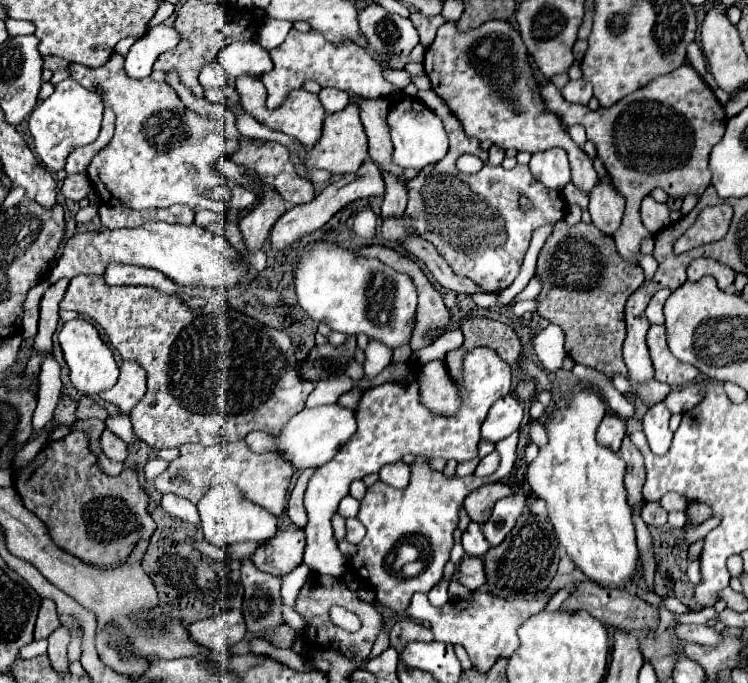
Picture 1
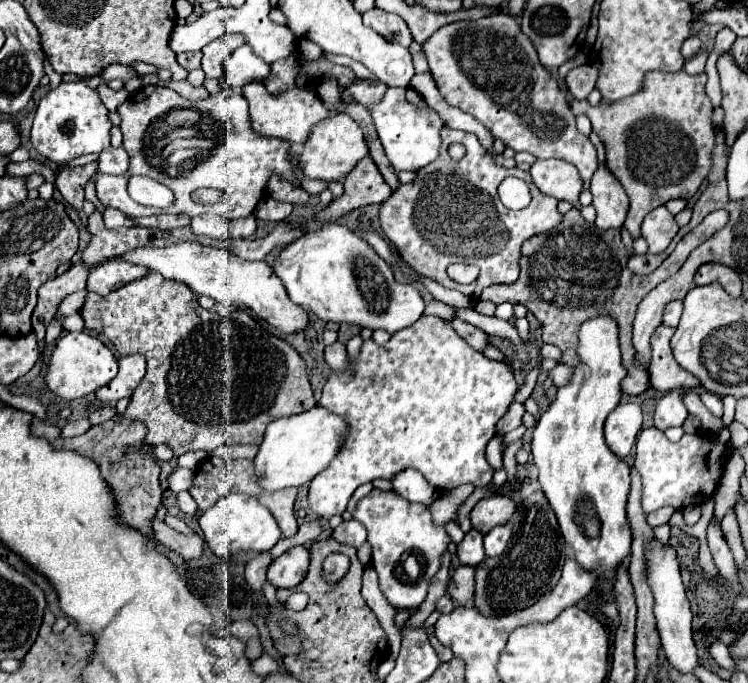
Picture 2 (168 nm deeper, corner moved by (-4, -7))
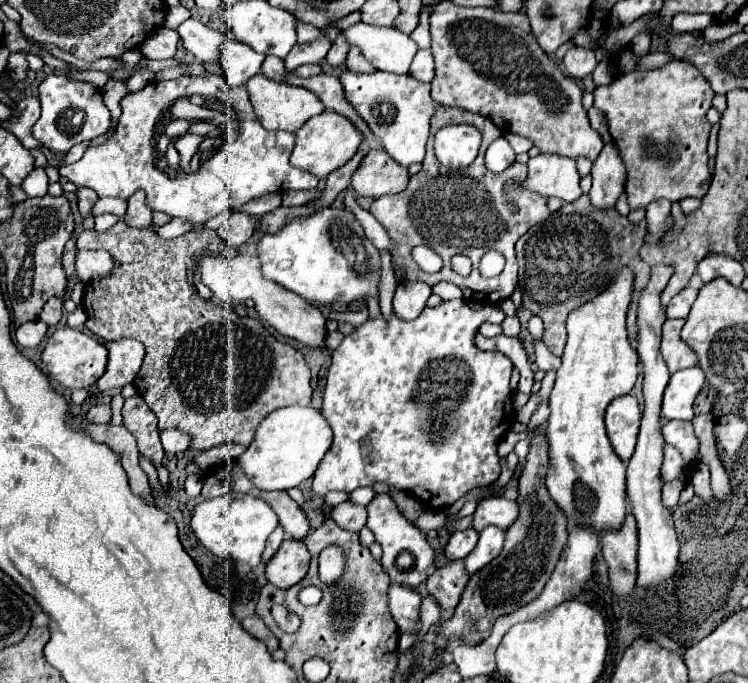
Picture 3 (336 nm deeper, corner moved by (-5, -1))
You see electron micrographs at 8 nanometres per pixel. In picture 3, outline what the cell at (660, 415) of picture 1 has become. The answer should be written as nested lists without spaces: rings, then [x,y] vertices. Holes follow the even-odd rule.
[[[698,365],[676,371],[670,377],[670,383],[664,391],[662,415],[666,419],[692,421],[692,417],[694,417],[692,405],[702,387],[704,387],[704,373]]]

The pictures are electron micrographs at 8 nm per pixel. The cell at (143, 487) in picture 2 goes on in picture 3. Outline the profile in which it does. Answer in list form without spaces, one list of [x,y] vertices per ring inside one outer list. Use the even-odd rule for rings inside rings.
[[[140,395],[126,399],[122,415],[124,415],[124,427],[130,429],[138,441],[138,451],[144,453],[154,465],[160,465],[164,457],[164,449],[156,425],[158,421],[156,415],[146,405],[146,401],[142,401]]]

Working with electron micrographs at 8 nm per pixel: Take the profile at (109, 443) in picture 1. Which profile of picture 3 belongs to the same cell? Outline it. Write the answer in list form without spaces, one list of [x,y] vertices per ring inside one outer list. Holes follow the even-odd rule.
[[[162,429],[160,439],[166,453],[182,453],[190,449],[190,435],[182,433],[180,429]]]

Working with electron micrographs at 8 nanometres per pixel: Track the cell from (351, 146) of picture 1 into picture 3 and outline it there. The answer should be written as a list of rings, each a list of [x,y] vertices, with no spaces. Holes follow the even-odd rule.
[[[324,111],[312,119],[308,119],[298,131],[296,131],[296,145],[290,157],[290,163],[294,167],[300,167],[318,179],[328,177],[334,169],[342,167],[346,161],[354,157],[362,143],[362,133],[348,121],[344,115],[338,115],[334,111]]]

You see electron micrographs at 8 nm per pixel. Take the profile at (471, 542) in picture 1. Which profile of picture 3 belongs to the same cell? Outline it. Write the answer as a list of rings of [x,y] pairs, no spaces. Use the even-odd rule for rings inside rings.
[[[474,529],[456,531],[456,533],[452,533],[450,541],[446,543],[444,555],[452,561],[454,559],[464,559],[476,547],[476,541],[478,541],[478,533]]]

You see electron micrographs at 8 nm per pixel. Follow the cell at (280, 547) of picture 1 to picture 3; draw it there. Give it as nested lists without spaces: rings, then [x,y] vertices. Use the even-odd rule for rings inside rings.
[[[288,539],[280,545],[278,553],[266,563],[264,575],[268,583],[274,583],[278,589],[290,589],[298,581],[302,581],[308,573],[310,553],[306,551],[302,541]]]

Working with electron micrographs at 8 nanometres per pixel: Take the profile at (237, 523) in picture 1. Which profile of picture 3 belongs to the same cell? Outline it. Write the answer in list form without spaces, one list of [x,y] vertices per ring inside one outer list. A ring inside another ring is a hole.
[[[228,493],[216,499],[206,499],[198,503],[192,511],[192,531],[198,541],[214,555],[222,559],[244,561],[250,567],[260,565],[260,557],[264,551],[264,543],[268,535],[278,527],[278,517],[262,499],[250,495]]]

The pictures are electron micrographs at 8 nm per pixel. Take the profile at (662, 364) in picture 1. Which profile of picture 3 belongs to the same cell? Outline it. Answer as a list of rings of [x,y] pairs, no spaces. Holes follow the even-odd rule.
[[[666,319],[662,327],[662,357],[670,373],[696,365],[696,353],[680,339],[682,325],[684,319]]]

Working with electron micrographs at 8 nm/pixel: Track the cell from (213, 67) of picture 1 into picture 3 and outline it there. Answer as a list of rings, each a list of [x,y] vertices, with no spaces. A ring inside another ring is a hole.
[[[194,19],[184,21],[178,29],[180,41],[186,51],[190,51],[202,63],[218,63],[220,61],[220,45],[224,43],[224,35],[216,29],[210,29]]]

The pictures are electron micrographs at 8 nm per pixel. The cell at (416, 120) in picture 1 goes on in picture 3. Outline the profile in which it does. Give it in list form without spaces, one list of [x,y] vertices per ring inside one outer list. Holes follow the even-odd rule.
[[[350,69],[340,75],[340,83],[344,87],[346,99],[366,121],[374,137],[384,145],[392,159],[404,167],[424,161],[424,145],[430,135],[430,117],[438,107],[438,103],[430,97],[430,83],[416,81],[410,75],[386,71],[354,73]]]

